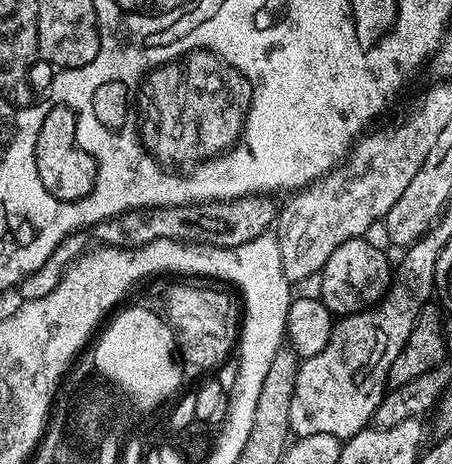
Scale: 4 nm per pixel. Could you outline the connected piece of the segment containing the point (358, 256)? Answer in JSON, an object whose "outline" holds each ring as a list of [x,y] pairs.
{"outline":[[[367,236],[355,237],[346,239],[342,247],[334,247],[318,274],[318,296],[334,315],[363,313],[369,307],[379,306],[394,280],[394,269],[391,264],[388,266],[387,255],[368,240]]]}

